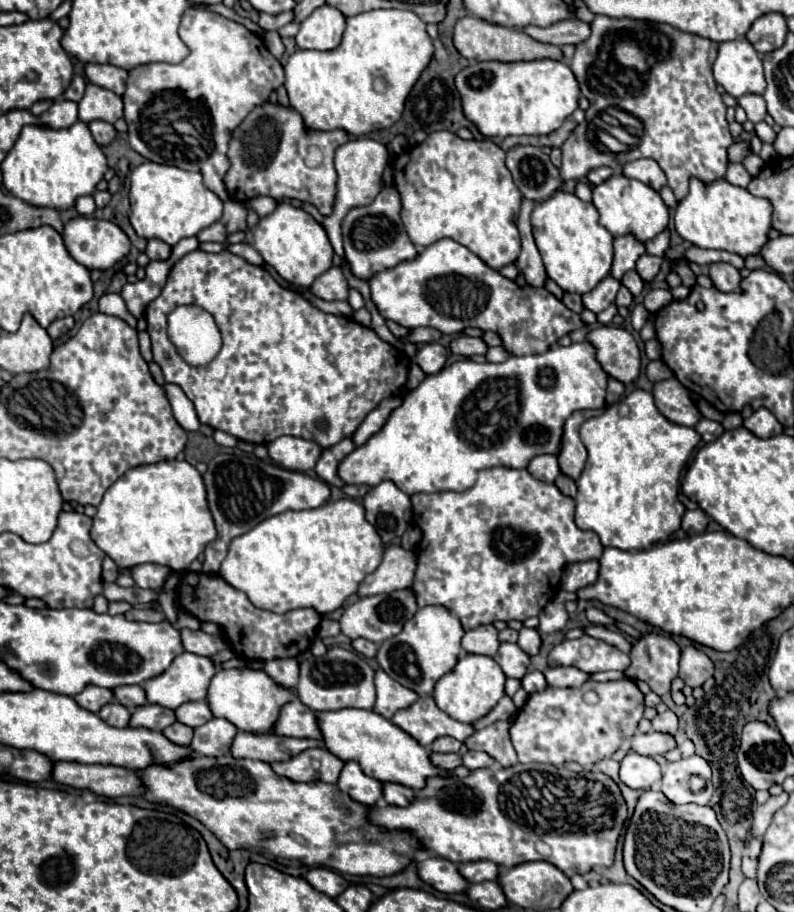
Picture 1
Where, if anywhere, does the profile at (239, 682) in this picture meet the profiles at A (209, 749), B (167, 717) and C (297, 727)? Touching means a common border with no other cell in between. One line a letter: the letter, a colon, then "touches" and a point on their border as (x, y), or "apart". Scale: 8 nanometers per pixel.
A: touches (227, 720)
B: apart
C: touches (279, 712)

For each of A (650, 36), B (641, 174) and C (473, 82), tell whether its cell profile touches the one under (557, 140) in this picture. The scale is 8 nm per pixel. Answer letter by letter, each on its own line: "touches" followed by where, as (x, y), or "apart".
A: touches (568, 135)
B: apart
C: touches (541, 134)

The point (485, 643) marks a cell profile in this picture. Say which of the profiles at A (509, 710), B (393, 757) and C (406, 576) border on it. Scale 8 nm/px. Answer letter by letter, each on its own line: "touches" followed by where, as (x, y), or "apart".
A: apart
B: apart
C: apart

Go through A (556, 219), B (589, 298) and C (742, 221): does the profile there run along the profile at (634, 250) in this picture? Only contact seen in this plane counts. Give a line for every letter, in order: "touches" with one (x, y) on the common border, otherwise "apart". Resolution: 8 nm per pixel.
A: touches (612, 255)
B: touches (614, 278)
C: apart

